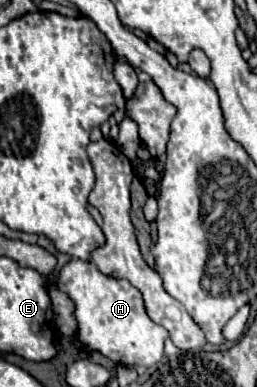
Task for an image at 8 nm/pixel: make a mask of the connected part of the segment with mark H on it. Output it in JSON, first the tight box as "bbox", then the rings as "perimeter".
{"bbox":[58,258,168,366],"perimeter":[[[72,258],[60,270],[58,286],[76,304],[78,340],[84,346],[124,366],[152,366],[162,358],[168,332],[148,318],[140,292],[126,278],[106,276],[90,260]]]}

